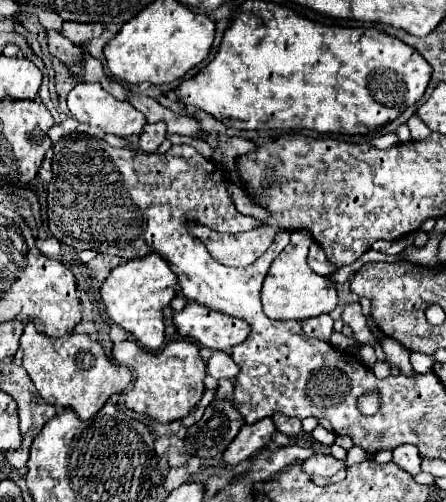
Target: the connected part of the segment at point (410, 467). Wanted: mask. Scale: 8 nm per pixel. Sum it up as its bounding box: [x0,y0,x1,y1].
[394,443,422,475]

